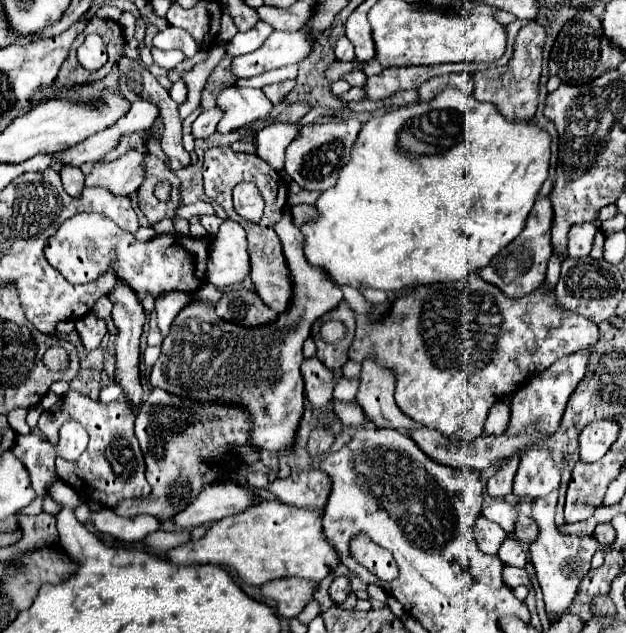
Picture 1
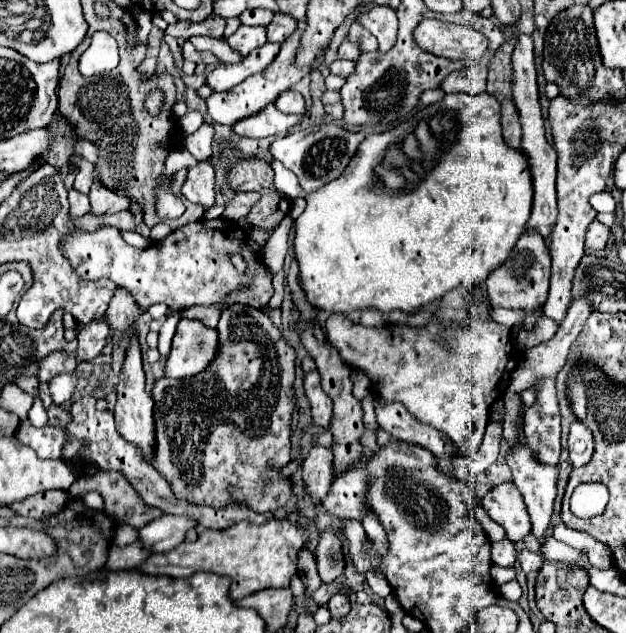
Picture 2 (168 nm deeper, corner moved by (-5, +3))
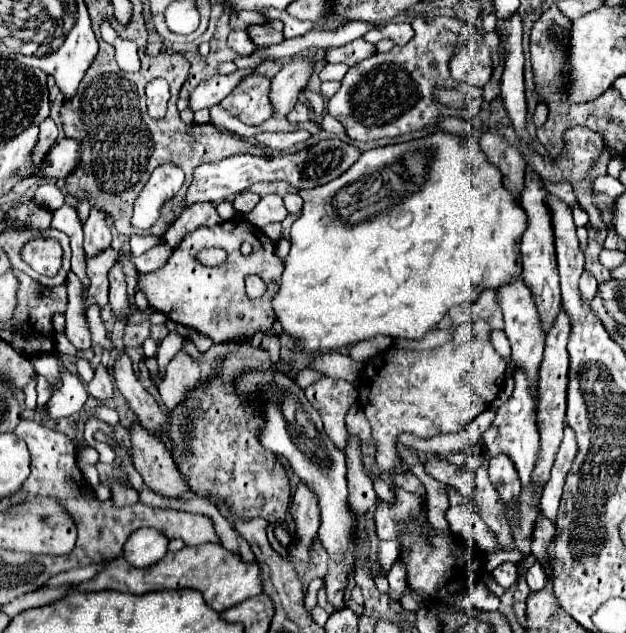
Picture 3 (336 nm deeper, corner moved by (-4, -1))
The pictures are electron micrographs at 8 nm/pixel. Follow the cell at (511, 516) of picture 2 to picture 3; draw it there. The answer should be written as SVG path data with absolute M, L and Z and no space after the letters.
M504 453L492 455L488 463L490 463L488 465L488 475L490 475L490 481L496 487L500 499L504 503L516 499L521 494L522 485L520 485L520 479L516 475L514 463Z

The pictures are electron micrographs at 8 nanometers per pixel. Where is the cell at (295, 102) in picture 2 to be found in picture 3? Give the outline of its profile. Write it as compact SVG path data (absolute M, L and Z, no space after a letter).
M296 103L296 107L288 113L288 121L308 121L310 119L310 109L306 103Z

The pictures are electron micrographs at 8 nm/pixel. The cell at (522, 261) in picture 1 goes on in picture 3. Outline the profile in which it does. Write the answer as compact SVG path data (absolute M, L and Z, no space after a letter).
M516 279L514 283L498 289L498 299L504 313L504 331L512 345L512 359L516 361L516 367L524 363L524 367L532 367L532 371L538 371L544 353L544 333L540 331L540 319L532 303L532 293L524 287L522 279Z

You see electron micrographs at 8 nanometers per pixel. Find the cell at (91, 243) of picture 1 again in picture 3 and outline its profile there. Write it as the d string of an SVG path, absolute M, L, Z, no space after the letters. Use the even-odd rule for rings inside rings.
M232 219L220 225L202 225L190 231L162 269L148 275L138 275L138 287L144 287L150 307L170 317L170 321L208 335L212 343L242 343L256 331L270 331L274 323L270 299L280 289L282 271L284 261L276 255L276 243L244 219ZM254 239L256 243L252 253L242 255L240 245ZM206 247L222 247L228 253L226 263L218 267L202 267L194 255ZM248 275L258 275L266 283L266 293L260 299L250 299L246 295L244 279Z

